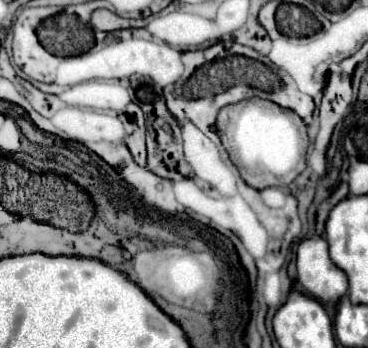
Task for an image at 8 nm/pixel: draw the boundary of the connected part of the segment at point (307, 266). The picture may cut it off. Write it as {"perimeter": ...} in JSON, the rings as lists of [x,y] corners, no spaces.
{"perimeter":[[[319,235],[297,247],[297,275],[303,289],[325,305],[335,305],[347,293],[347,275],[329,257],[327,241]]]}

